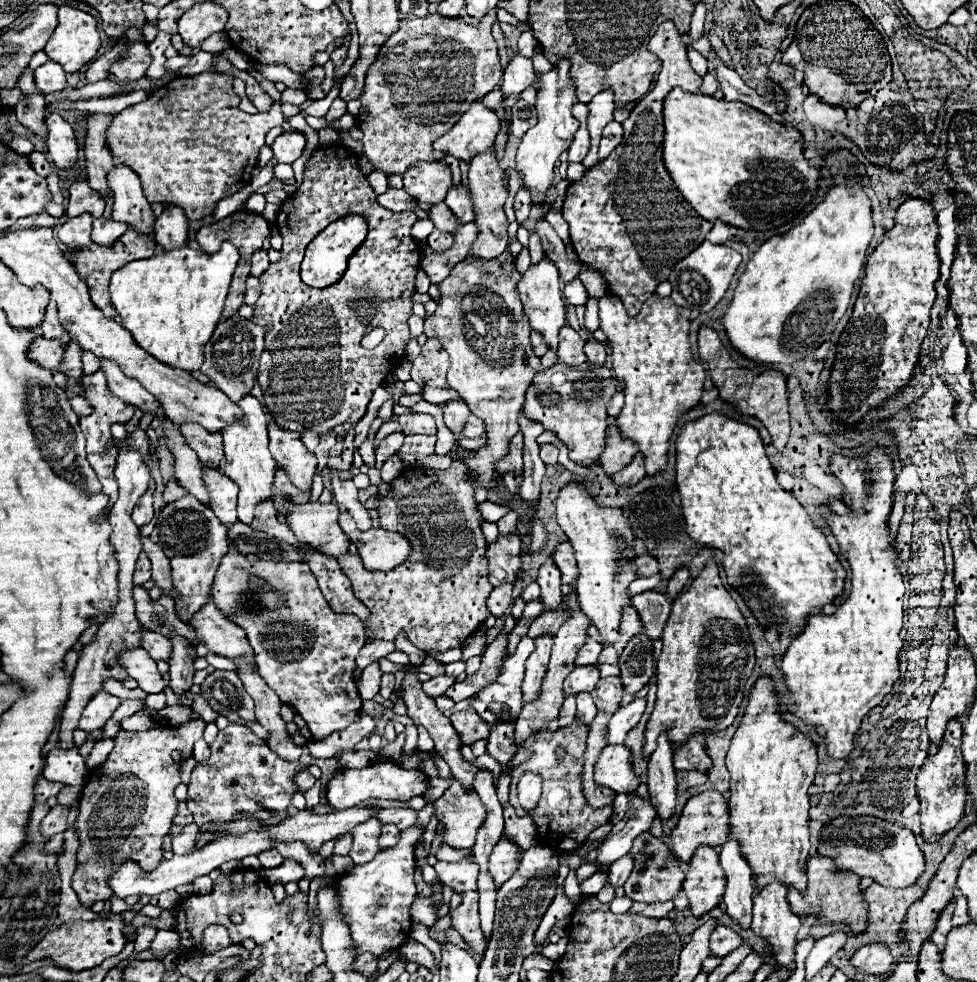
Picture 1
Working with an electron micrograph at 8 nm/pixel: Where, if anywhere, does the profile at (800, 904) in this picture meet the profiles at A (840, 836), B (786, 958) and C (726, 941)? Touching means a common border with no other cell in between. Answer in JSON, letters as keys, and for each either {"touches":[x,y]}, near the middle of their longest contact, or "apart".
{"A":{"touches":[837,866]},"B":{"touches":[790,905]},"C":"apart"}

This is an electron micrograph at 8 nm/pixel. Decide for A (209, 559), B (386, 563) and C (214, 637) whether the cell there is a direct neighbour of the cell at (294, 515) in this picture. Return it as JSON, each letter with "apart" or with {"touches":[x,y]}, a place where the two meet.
{"A":"apart","B":{"touches":[342,529]},"C":"apart"}

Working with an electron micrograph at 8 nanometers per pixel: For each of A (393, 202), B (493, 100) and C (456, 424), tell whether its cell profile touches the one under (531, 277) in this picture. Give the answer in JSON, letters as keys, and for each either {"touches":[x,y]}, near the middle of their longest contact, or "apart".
{"A":"apart","B":"apart","C":"apart"}

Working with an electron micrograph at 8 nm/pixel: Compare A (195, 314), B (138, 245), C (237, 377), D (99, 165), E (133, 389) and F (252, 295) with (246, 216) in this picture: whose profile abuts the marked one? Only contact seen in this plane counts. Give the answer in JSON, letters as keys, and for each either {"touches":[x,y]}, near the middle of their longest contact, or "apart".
{"A":{"touches":[235,266]},"B":"apart","C":{"touches":[229,316]},"D":"apart","E":"apart","F":{"touches":[244,289]}}

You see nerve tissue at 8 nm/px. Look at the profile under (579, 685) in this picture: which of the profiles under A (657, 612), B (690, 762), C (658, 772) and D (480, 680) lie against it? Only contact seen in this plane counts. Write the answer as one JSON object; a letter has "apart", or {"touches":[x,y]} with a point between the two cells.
{"A":"apart","B":"apart","C":"apart","D":"apart"}

